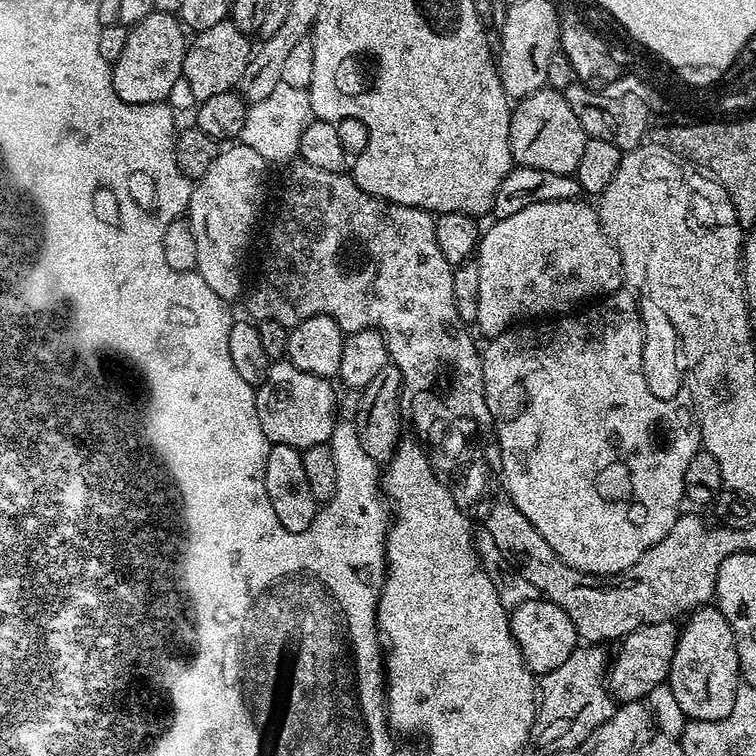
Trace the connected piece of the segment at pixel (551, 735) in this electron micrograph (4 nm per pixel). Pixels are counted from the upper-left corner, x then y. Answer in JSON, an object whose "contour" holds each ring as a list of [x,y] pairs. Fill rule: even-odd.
{"contour":[[[578,646],[558,670],[550,670],[539,681],[536,720],[530,737],[533,745],[536,743],[544,752],[567,753],[616,712],[618,704],[606,679],[610,656],[604,650],[600,646]]]}

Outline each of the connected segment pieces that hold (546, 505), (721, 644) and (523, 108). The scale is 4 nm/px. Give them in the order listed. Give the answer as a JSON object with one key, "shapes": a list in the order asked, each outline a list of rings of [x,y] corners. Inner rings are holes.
{"shapes":[[[[621,290],[612,292],[610,295],[597,299],[587,306],[573,311],[571,314],[560,314],[555,318],[549,319],[547,322],[536,322],[533,324],[536,324],[533,328],[520,328],[524,326],[516,326],[507,332],[501,332],[500,335],[491,337],[487,341],[488,345],[483,345],[482,348],[486,402],[490,406],[490,414],[492,415],[494,440],[500,446],[499,471],[501,473],[504,472],[502,487],[507,490],[508,496],[514,502],[514,506],[518,506],[518,510],[522,510],[522,514],[526,514],[526,518],[530,518],[530,526],[534,526],[534,530],[538,530],[538,534],[542,534],[542,538],[546,538],[546,542],[550,542],[550,550],[554,550],[554,554],[558,554],[558,558],[562,558],[562,562],[566,562],[571,568],[579,572],[589,572],[592,576],[616,576],[619,572],[625,572],[627,568],[634,566],[634,562],[638,562],[638,558],[642,558],[642,554],[646,554],[646,550],[650,550],[650,546],[662,542],[662,538],[666,538],[666,534],[670,534],[670,526],[674,526],[674,522],[682,514],[680,503],[685,503],[686,500],[684,494],[686,466],[690,466],[690,458],[694,458],[694,454],[701,451],[702,448],[700,443],[700,425],[696,423],[693,409],[687,403],[684,403],[685,405],[679,404],[679,399],[676,398],[664,399],[662,397],[656,397],[647,388],[646,378],[643,377],[644,326],[640,320],[640,307],[637,304],[637,297],[631,291]]],[[[715,606],[696,609],[684,622],[666,683],[688,720],[714,722],[726,718],[734,710],[734,698],[742,687],[734,630]]],[[[545,86],[524,100],[515,101],[508,131],[513,165],[550,170],[550,174],[573,175],[578,161],[582,159],[582,146],[586,146],[588,139],[579,119],[574,118],[574,110],[570,110],[570,102],[566,102],[563,92],[555,92]]]]}

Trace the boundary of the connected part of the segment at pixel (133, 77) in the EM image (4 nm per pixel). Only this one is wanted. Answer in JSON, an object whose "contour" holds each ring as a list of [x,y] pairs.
{"contour":[[[163,10],[151,12],[142,22],[128,29],[126,46],[122,56],[111,65],[112,85],[127,104],[154,104],[163,101],[169,94],[172,84],[180,75],[186,47],[185,29],[175,15],[167,16]]]}

